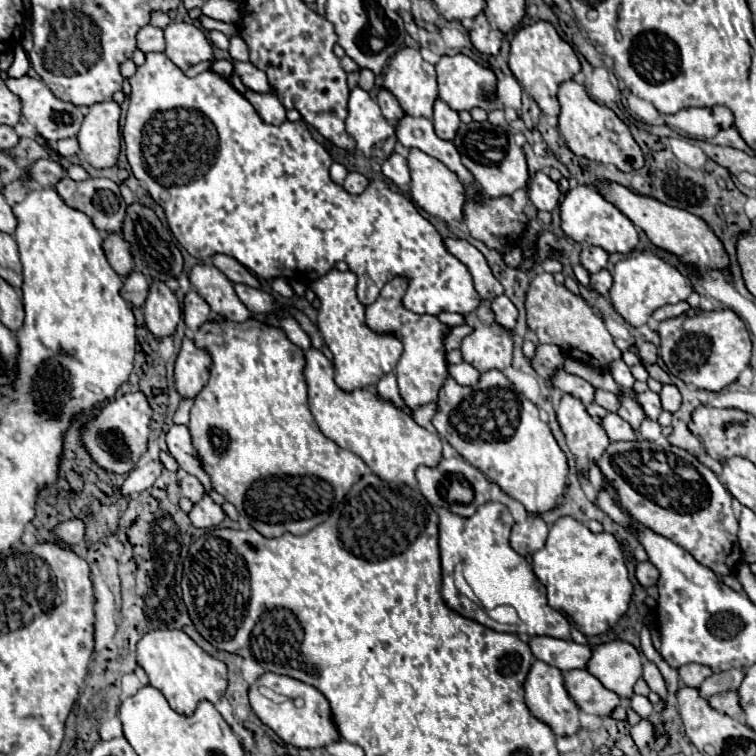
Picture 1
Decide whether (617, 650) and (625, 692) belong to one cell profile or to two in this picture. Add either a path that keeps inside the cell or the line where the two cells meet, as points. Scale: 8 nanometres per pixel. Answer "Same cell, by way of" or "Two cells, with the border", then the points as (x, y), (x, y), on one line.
Same cell, by way of (628, 671)

